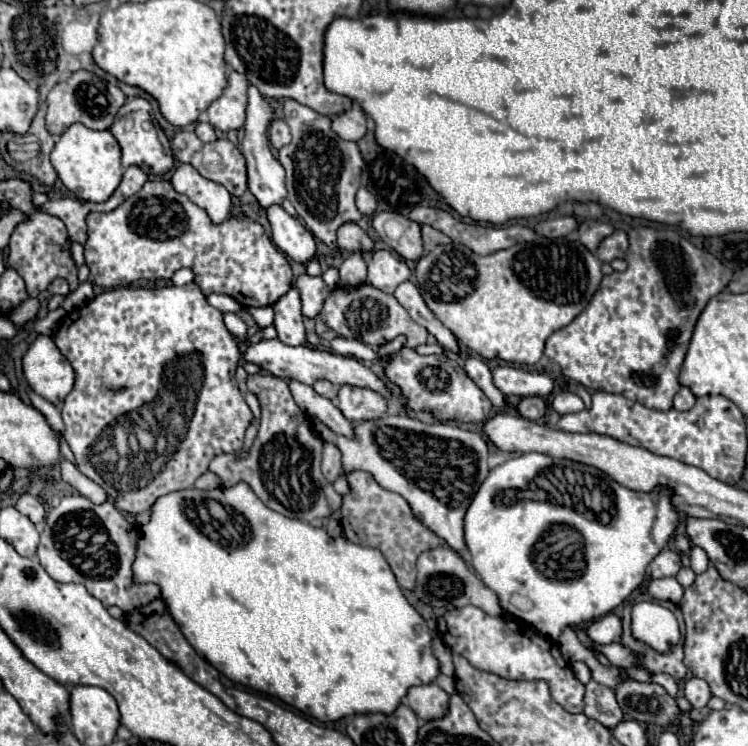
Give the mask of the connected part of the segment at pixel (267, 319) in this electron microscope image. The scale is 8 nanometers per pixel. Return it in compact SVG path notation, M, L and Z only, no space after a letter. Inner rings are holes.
M263 306L263 308L251 308L249 314L255 318L255 322L259 324L259 328L273 324L273 308L271 306Z

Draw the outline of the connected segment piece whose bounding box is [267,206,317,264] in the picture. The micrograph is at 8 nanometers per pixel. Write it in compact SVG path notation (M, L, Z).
M271 206L267 218L273 228L273 242L277 248L295 262L307 264L317 254L317 244L313 234L295 218L291 218L281 206Z

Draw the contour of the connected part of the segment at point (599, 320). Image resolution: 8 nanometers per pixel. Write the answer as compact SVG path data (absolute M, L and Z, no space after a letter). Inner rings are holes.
M633 228L629 232L629 250L625 260L629 264L627 270L603 276L603 282L589 306L571 324L549 336L545 356L551 362L557 362L567 378L583 384L585 388L619 394L653 410L669 410L673 408L673 396L679 390L677 376L695 322L709 298L729 284L731 270L713 254L695 248L687 238L679 236L671 228Z

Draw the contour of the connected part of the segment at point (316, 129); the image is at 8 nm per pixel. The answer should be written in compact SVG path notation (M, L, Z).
M285 100L285 122L289 124L293 136L291 144L279 150L279 162L287 172L287 198L295 206L305 226L315 234L315 238L327 244L329 250L337 250L337 230L347 222L361 220L361 212L355 208L355 192L361 180L361 154L357 150L357 144L337 138L337 134L333 134L329 128L331 118L325 118L323 114L317 114L315 110L309 110L307 106L301 106L293 100Z

